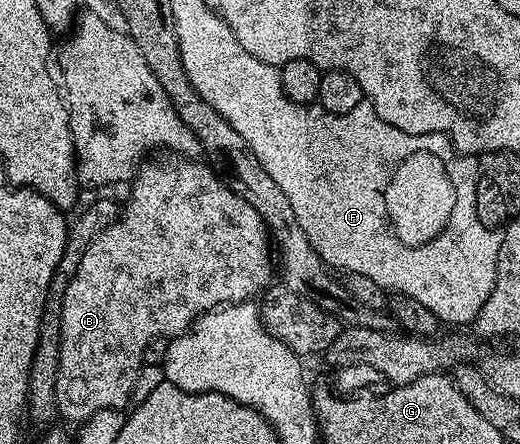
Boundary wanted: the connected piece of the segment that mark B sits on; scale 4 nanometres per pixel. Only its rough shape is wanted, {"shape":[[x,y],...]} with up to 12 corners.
{"shape":[[146,159],[64,291],[56,403],[125,410],[152,339],[257,298],[264,219]]}

